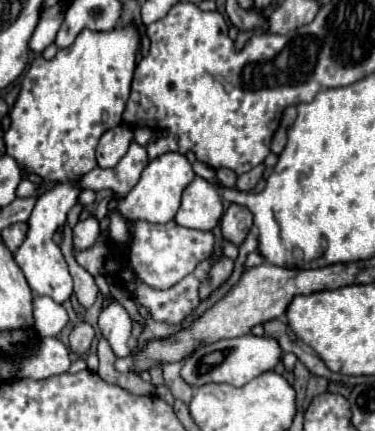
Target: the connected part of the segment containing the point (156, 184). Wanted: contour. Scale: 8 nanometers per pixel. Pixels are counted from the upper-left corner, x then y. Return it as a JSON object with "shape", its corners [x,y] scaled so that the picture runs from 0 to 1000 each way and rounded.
{"shape":[[[429,357],[392,381],[365,432],[328,464],[296,464],[291,483],[312,483],[339,515],[392,510],[392,515],[440,520],[440,515],[467,506],[467,497],[483,478],[483,450],[515,413],[520,413],[520,399],[488,357],[467,357],[467,362],[461,357]]]}

